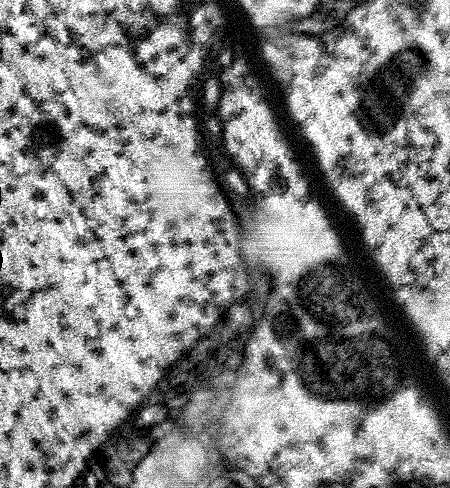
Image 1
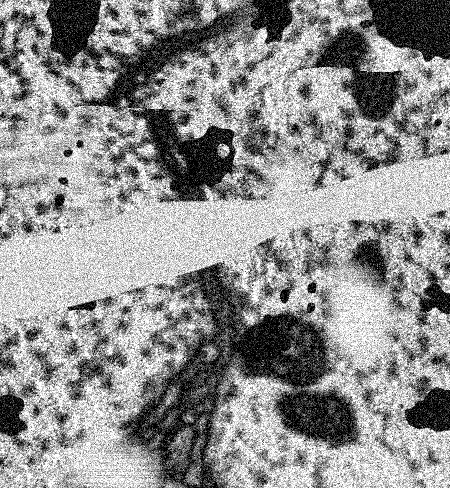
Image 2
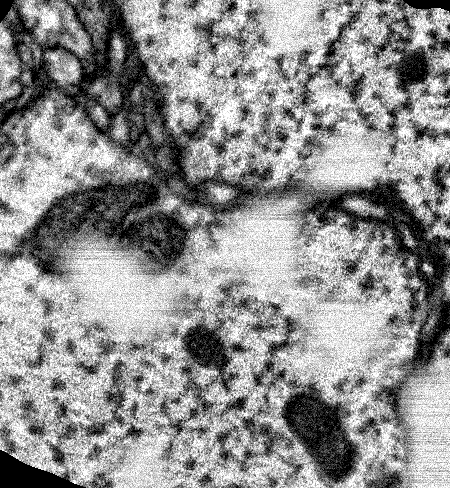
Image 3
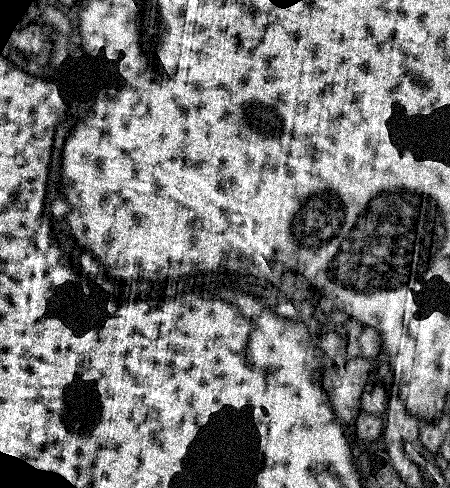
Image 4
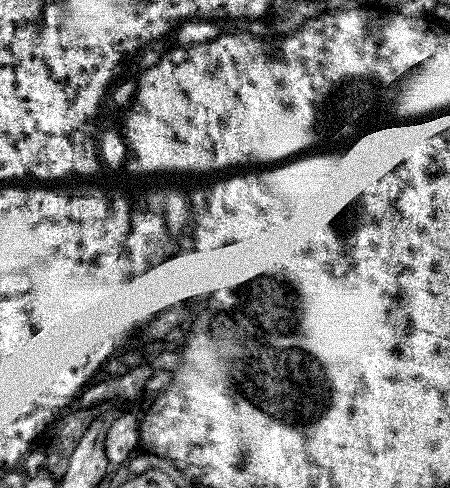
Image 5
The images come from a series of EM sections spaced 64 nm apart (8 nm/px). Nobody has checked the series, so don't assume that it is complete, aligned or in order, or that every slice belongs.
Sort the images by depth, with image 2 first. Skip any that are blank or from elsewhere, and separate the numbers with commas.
2, 1, 3, 5, 4

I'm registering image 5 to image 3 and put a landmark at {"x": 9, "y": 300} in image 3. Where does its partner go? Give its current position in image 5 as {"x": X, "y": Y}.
{"x": 368, "y": 427}

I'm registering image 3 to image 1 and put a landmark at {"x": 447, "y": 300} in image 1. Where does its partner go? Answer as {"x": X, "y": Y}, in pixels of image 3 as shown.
{"x": 104, "y": 412}

